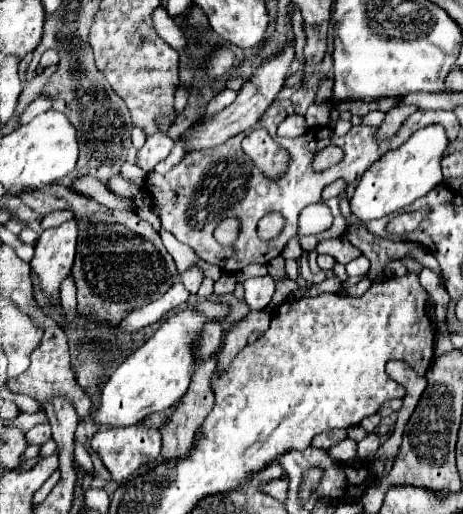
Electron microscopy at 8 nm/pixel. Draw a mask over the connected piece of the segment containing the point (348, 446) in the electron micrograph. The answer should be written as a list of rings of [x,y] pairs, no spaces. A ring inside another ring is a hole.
[[[345,438],[343,442],[335,444],[333,448],[327,450],[335,460],[345,460],[347,464],[361,464],[359,458],[357,458],[357,442],[351,440],[351,438]]]

